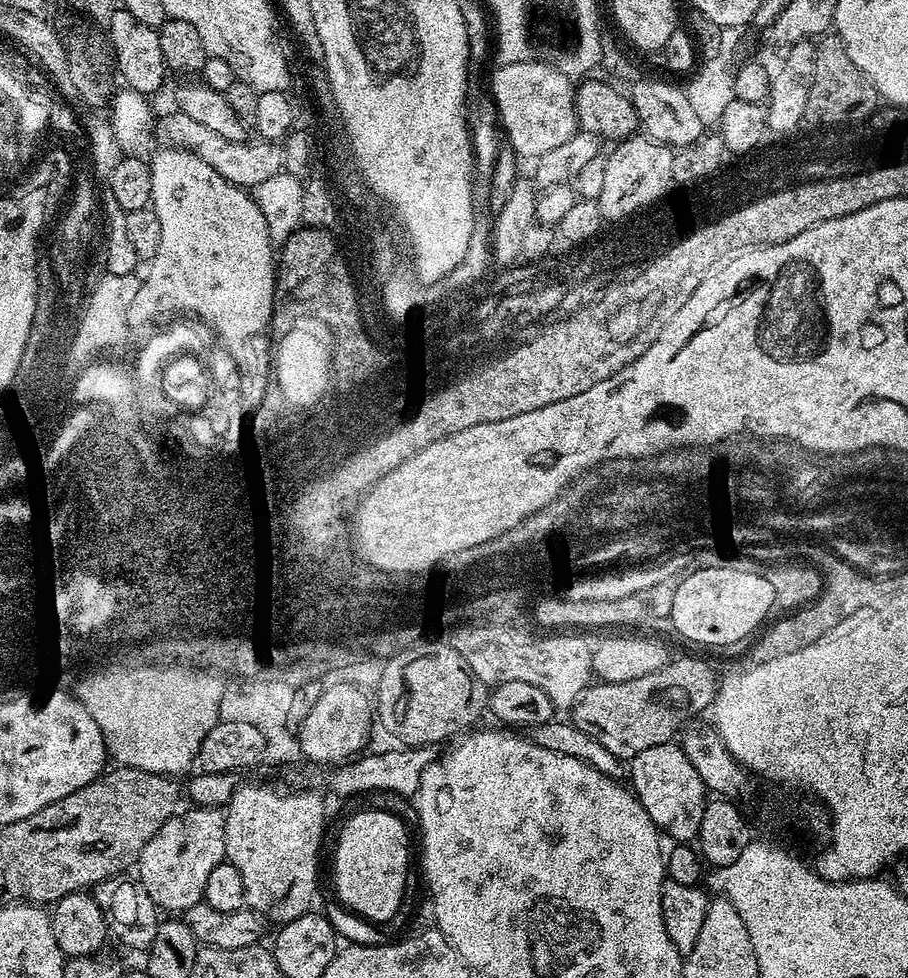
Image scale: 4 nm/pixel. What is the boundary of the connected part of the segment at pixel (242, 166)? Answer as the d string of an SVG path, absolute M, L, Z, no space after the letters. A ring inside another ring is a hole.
M172 110L172 113L161 119L159 117L154 124L155 130L161 145L195 153L229 182L246 190L255 188L283 171L283 147L279 143L258 140L256 144L244 144L238 140L226 139L179 110Z

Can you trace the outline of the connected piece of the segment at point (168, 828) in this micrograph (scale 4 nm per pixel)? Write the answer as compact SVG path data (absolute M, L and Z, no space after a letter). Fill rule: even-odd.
M192 806L189 812L175 814L158 830L140 854L138 883L150 896L156 907L168 914L183 914L190 906L201 903L204 899L206 882L214 871L214 866L225 863L224 854L224 813L223 807L203 808Z

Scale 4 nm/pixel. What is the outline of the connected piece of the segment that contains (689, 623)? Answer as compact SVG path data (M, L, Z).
M700 569L675 585L670 624L672 628L676 627L678 635L685 636L692 644L724 648L748 635L751 637L769 619L773 595L774 589L763 571L742 573Z

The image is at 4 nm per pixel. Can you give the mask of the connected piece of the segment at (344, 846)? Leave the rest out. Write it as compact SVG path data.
M356 810L351 814L336 840L336 861L332 864L336 892L358 915L368 920L392 920L408 884L409 829L387 810Z

